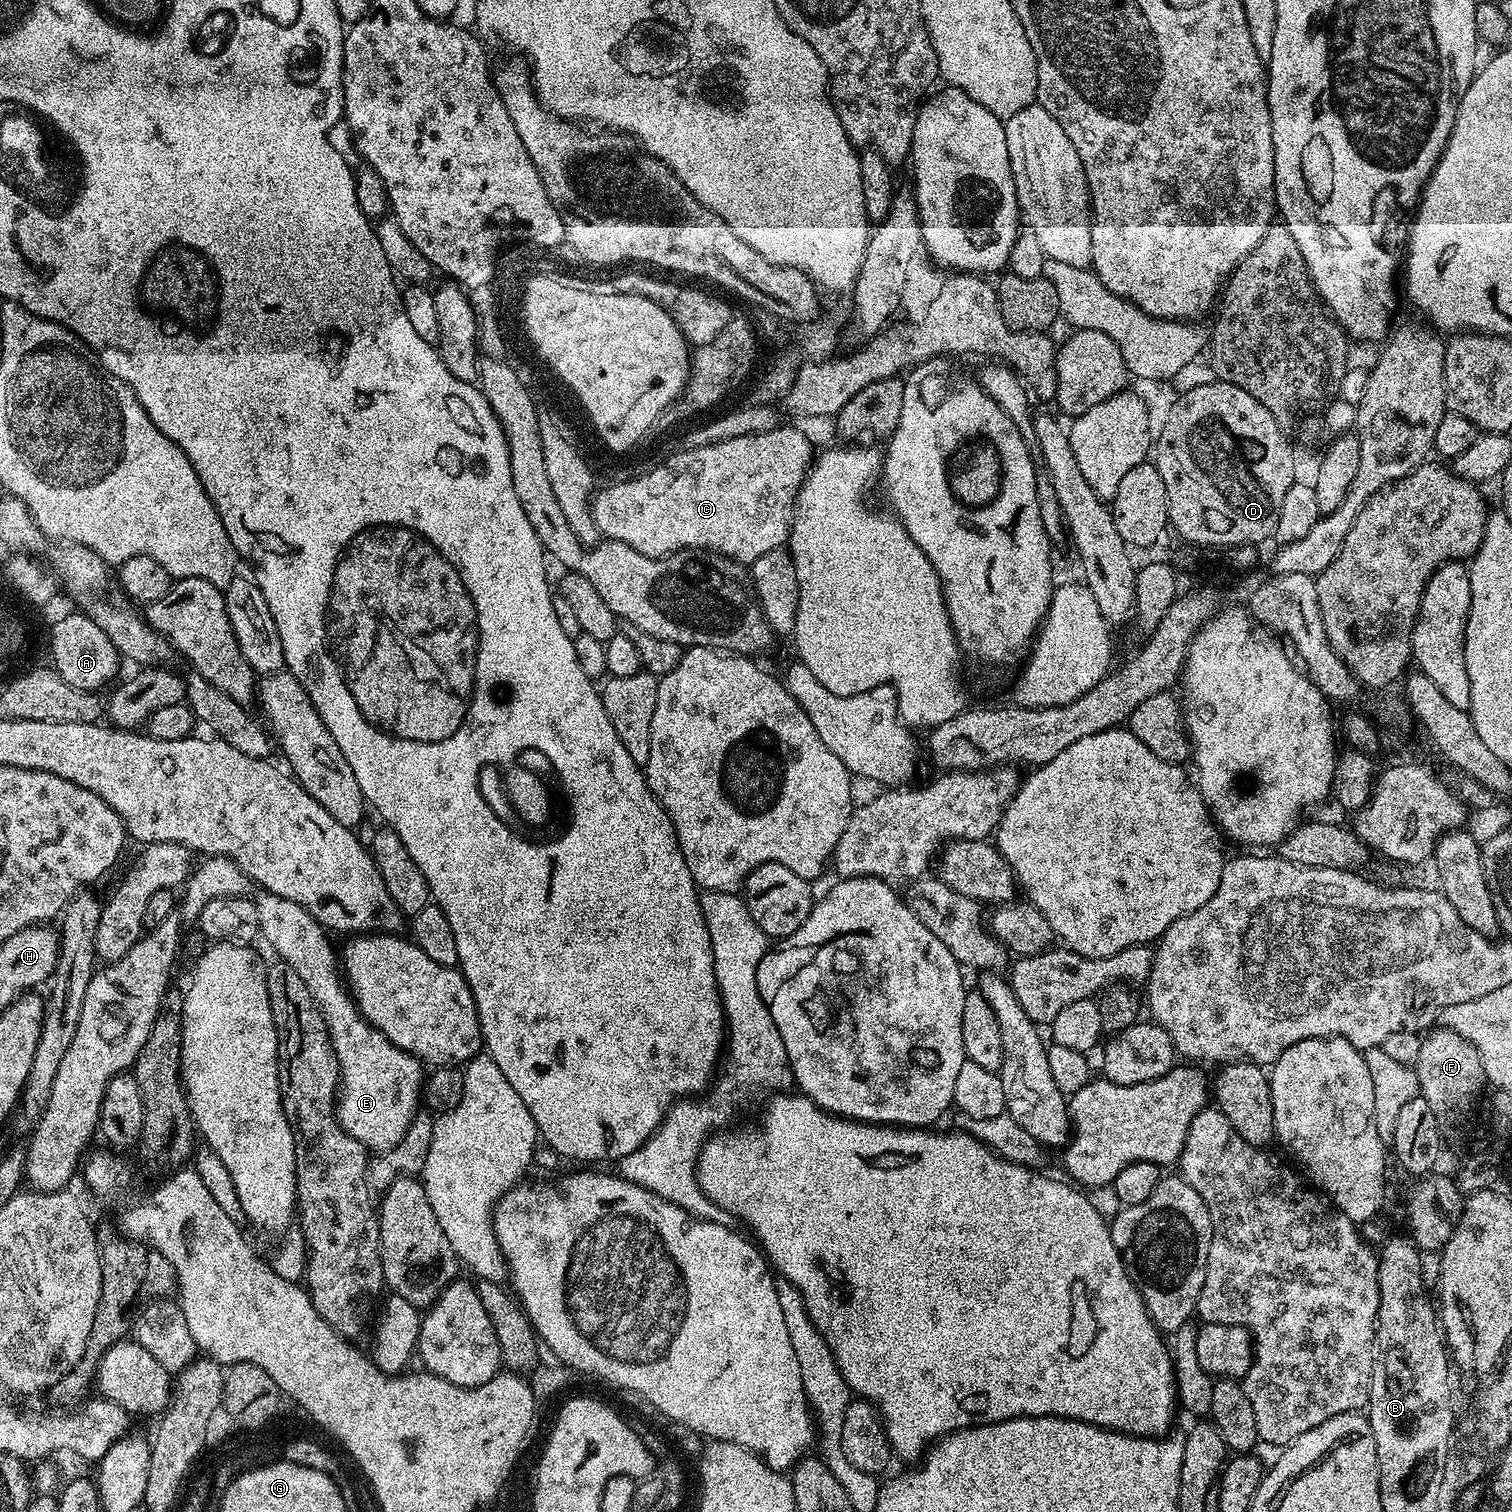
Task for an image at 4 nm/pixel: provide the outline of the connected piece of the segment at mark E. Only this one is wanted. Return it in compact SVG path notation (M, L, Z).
M266 891L259 895L254 900L260 923L259 935L280 955L277 957L283 963L298 970L310 994L314 994L314 1002L328 1026L340 1067L336 1116L341 1126L373 1153L398 1146L406 1130L410 1130L412 1117L421 1107L422 1093L426 1088L425 1065L417 1056L394 1046L386 1034L364 1019L342 979L337 949L335 952L331 942L324 937L324 925L319 924L298 902L278 898Z

